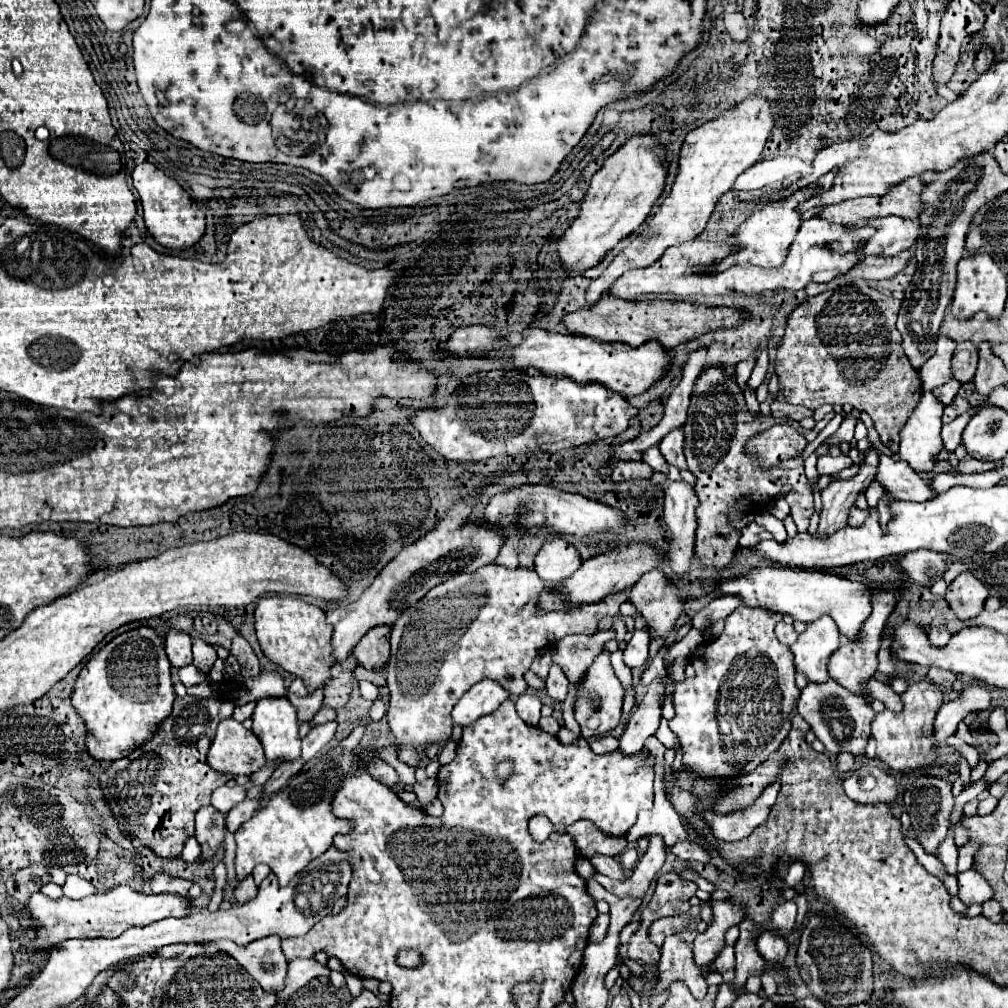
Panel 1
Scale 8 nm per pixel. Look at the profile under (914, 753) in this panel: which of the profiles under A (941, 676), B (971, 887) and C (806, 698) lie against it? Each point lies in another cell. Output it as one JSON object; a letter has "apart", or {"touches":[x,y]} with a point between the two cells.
{"A":{"touches":[934,683]},"B":"apart","C":{"touches":[870,724]}}

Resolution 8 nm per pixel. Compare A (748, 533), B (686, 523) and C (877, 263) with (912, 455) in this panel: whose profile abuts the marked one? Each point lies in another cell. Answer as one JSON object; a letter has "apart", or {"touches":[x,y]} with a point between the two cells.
{"A":"apart","B":"apart","C":"apart"}

